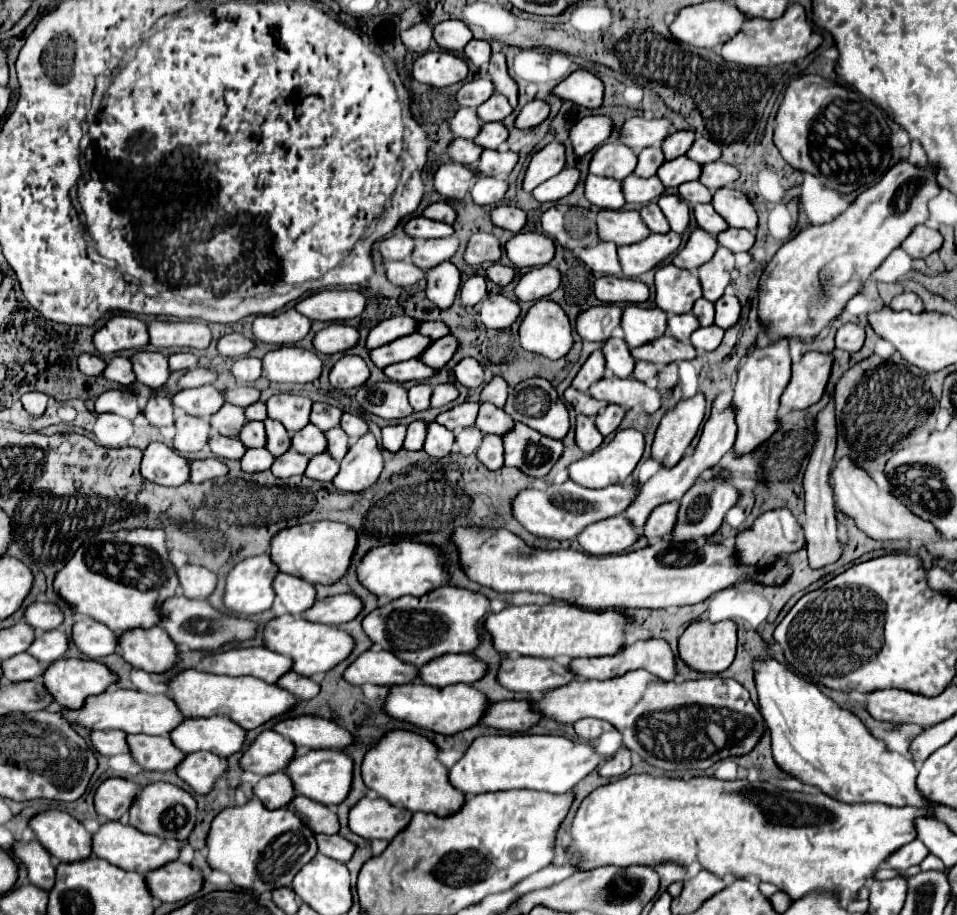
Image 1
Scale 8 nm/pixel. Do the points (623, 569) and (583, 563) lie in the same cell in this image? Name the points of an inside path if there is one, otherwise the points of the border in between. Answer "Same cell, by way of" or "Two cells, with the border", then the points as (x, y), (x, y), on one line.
Same cell, by way of (603, 564)

